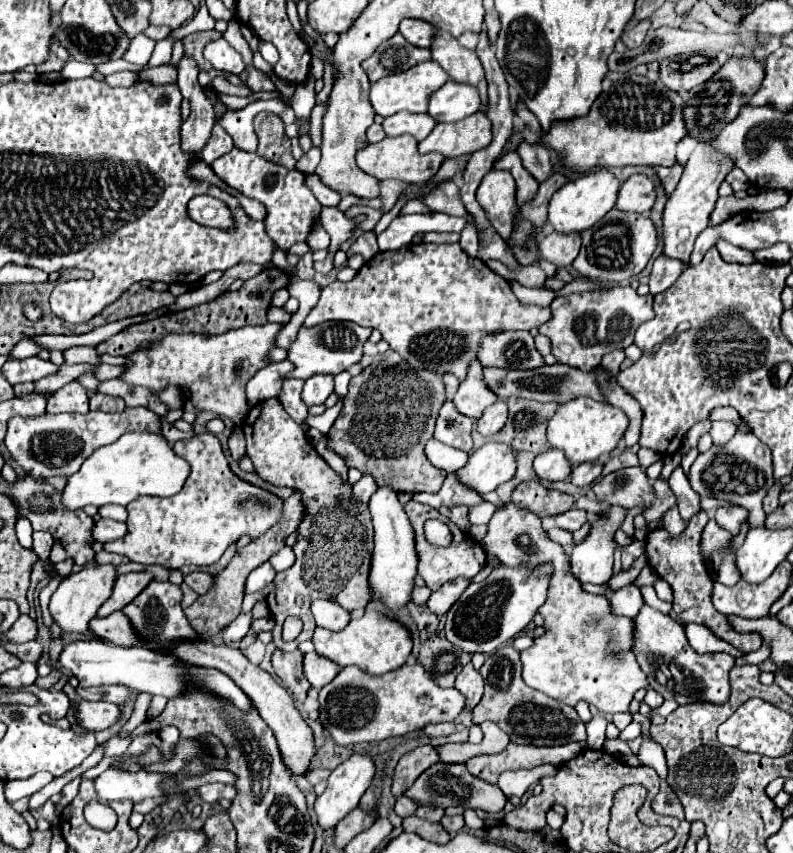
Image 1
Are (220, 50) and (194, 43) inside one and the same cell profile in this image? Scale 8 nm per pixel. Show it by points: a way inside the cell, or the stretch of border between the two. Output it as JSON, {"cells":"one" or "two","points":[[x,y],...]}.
{"cells":"two","points":[[212,68],[210,63],[208,63],[204,59],[202,53],[205,49],[205,46],[209,44],[209,42],[212,42],[213,40],[222,37]]}

